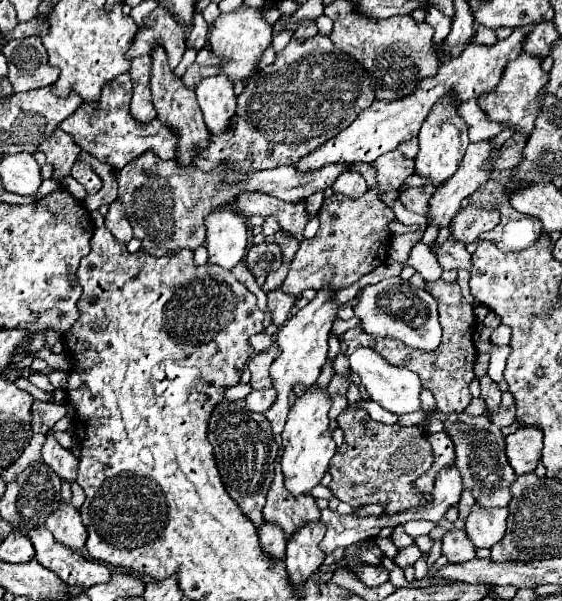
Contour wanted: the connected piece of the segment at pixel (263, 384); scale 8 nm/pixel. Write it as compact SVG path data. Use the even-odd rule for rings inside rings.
M271 345L267 351L255 355L249 361L249 371L251 371L251 387L253 389L267 389L271 387L271 379L269 379L269 365L273 363L273 359L279 355L279 347Z

